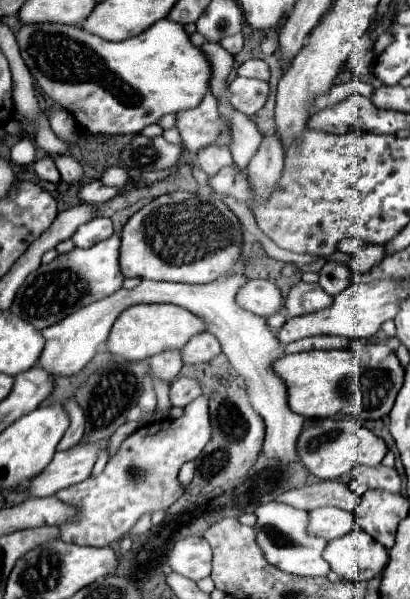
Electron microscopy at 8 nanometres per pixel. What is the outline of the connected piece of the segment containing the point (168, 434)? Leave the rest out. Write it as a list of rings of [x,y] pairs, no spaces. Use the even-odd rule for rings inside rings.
[[[197,396],[197,400],[193,400],[191,404],[187,404],[187,408],[183,410],[183,416],[179,418],[167,418],[155,424],[147,424],[143,428],[139,428],[137,432],[133,432],[129,438],[125,438],[117,450],[117,454],[113,458],[109,458],[103,474],[99,476],[89,476],[87,480],[73,484],[69,488],[59,490],[55,496],[75,508],[79,508],[79,516],[63,526],[59,526],[61,530],[61,540],[63,542],[73,542],[79,546],[107,546],[115,540],[121,540],[123,534],[127,534],[133,524],[139,520],[141,514],[145,512],[157,512],[157,510],[167,510],[181,494],[183,488],[177,480],[179,468],[189,462],[195,460],[201,450],[205,448],[207,440],[211,438],[211,424],[209,424],[209,398],[207,396]]]

